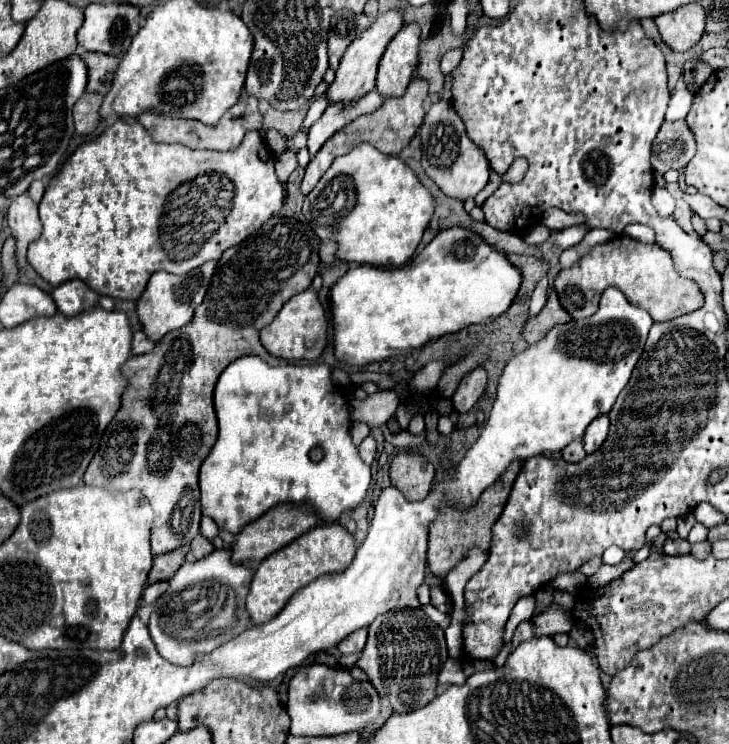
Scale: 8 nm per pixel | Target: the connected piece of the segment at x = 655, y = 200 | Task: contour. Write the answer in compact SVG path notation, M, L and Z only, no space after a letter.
M654 188L654 192L652 192L652 204L654 204L656 212L662 218L672 216L672 212L674 212L674 198L668 194L666 188Z

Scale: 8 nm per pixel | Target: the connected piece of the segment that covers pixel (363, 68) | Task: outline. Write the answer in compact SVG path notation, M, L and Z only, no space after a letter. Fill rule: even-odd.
M390 10L386 14L380 14L374 24L370 28L366 28L350 46L348 50L344 52L342 60L340 60L340 66L336 70L336 78L334 82L330 84L328 92L326 92L326 98L330 104L336 104L336 102L346 102L346 100L358 100L362 96L366 96L366 92L374 90L374 84L376 84L376 70L378 70L378 62L388 46L388 42L394 38L394 34L404 26L402 22L402 14L398 10Z

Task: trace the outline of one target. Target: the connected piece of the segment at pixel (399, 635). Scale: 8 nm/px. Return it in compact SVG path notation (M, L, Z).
M402 608L382 614L372 622L368 628L368 642L356 666L368 674L378 694L390 700L396 714L406 714L434 700L438 672L446 658L444 630L434 626L422 608Z

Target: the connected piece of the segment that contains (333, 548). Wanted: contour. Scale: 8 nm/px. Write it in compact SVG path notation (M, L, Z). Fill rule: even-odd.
M322 524L294 540L294 544L288 544L286 548L274 552L268 556L256 570L250 594L246 598L246 608L250 612L250 618L254 624L264 624L276 616L286 602L292 598L296 590L310 584L312 580L320 578L322 574L338 574L346 570L354 558L356 544L354 536L340 524Z

